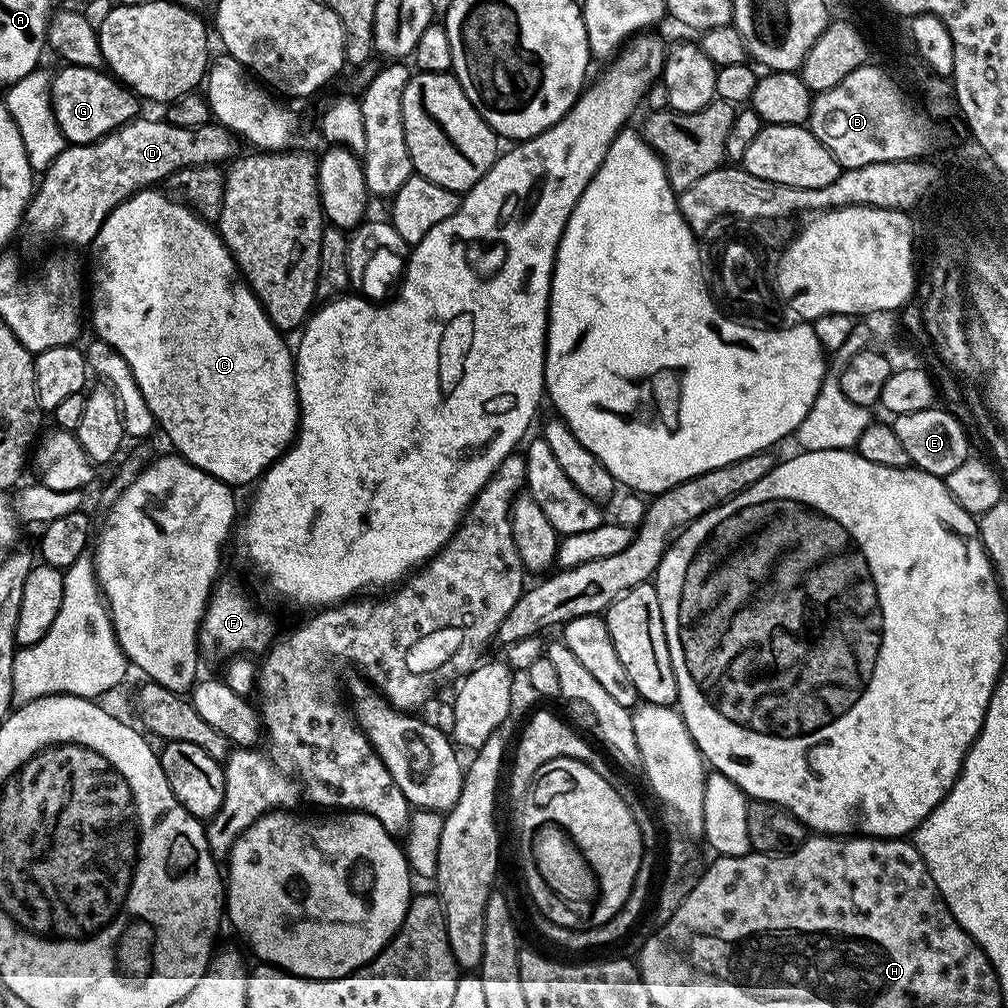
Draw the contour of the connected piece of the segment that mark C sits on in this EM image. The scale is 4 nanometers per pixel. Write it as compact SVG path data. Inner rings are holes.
M149 186L143 190L138 190L128 200L124 200L118 205L111 214L102 222L102 226L98 230L96 239L90 245L92 251L92 284L90 280L90 324L92 320L92 328L97 332L99 339L105 344L109 344L118 354L122 354L122 358L126 358L126 366L130 366L130 374L134 376L134 382L138 382L138 390L142 390L142 398L146 398L146 406L150 410L150 414L156 419L159 431L164 431L168 435L168 440L173 444L175 451L183 456L185 460L189 460L194 466L198 466L198 470L202 470L206 474L210 474L214 478L218 478L224 484L229 486L237 486L236 484L248 484L259 481L260 477L268 471L271 464L276 463L289 448L292 447L296 439L296 429L300 423L300 404L296 401L296 370L294 367L294 352L291 347L284 345L285 337L280 329L272 325L272 319L264 313L264 308L260 305L260 299L252 292L252 285L248 284L243 276L240 275L239 268L236 267L236 260L232 256L232 251L224 244L224 240L219 231L203 216L196 215L187 204L173 198L171 195L165 194L163 191L157 190L155 187Z

